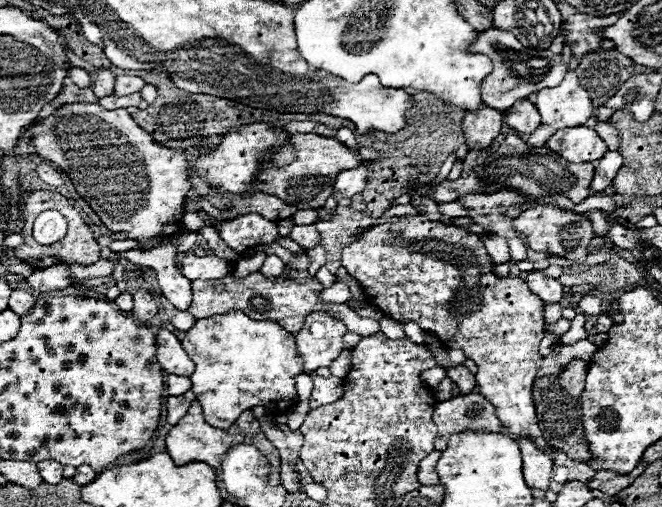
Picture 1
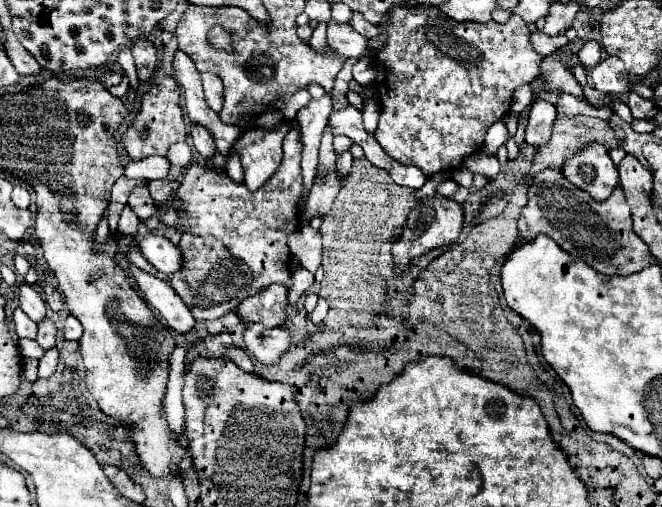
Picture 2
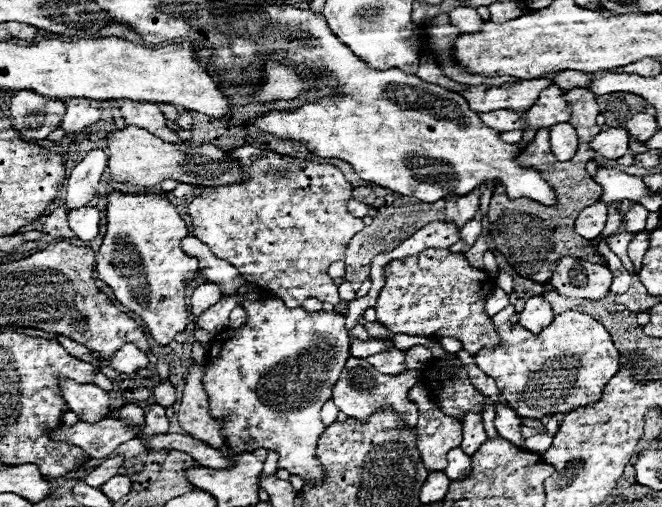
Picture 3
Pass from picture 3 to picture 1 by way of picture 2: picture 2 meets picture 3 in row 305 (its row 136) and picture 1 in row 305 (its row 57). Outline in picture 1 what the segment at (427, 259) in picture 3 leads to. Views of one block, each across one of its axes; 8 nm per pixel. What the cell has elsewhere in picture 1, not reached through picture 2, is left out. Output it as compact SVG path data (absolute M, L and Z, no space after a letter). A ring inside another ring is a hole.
M424 214L404 218L396 216L384 224L368 228L362 238L346 246L342 250L342 266L362 284L368 302L380 308L388 318L398 322L412 320L424 332L436 334L444 348L464 350L466 358L478 364L476 382L480 394L492 402L502 426L514 436L530 438L538 448L554 456L554 448L550 448L542 438L530 396L532 380L544 360L538 352L544 336L544 302L530 292L522 278L500 280L494 274L494 262L484 250L478 234L458 226L432 222Z

